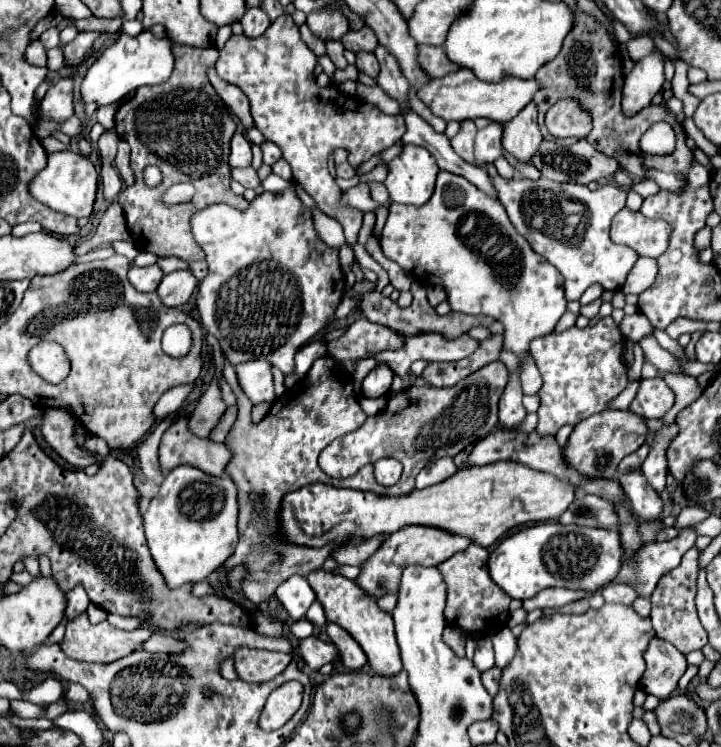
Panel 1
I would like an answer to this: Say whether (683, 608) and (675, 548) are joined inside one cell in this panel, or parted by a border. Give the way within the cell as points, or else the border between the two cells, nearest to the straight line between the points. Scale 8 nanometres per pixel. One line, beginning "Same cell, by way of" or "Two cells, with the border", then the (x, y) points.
Two cells, with the border (650, 598), (658, 581), (663, 579), (664, 575), (673, 571), (673, 568), (678, 567), (686, 551), (695, 547)

